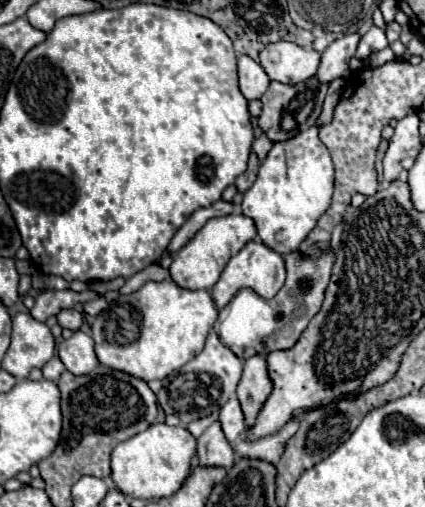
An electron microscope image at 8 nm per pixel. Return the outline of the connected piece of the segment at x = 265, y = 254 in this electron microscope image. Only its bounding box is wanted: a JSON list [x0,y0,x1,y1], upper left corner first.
[211,240,285,308]

